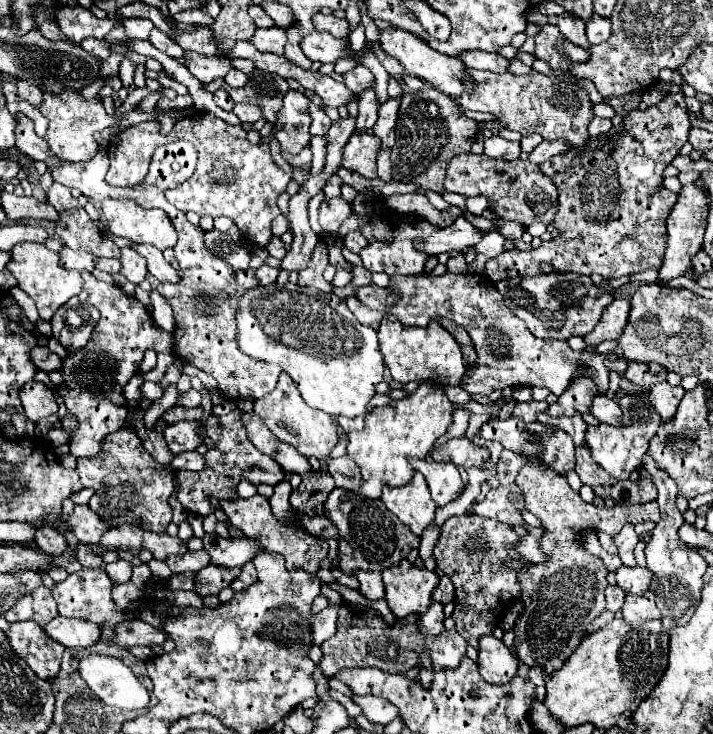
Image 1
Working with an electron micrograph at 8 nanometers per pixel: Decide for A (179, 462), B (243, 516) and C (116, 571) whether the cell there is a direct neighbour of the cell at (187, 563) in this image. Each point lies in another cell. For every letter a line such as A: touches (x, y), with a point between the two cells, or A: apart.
A: apart
B: apart
C: apart

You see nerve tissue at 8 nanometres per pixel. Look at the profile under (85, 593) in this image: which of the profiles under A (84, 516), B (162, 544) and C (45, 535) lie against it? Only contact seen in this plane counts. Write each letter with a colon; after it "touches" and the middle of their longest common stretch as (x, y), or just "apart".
A: apart
B: apart
C: apart

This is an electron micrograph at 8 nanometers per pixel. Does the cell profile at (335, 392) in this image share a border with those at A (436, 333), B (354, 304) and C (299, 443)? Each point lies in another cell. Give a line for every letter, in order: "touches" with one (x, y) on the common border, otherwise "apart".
A: touches (381, 352)
B: touches (357, 318)
C: touches (303, 398)

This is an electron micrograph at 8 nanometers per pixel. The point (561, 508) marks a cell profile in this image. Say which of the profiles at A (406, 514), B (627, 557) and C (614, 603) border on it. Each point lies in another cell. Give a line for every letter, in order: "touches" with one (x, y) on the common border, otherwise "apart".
A: apart
B: touches (622, 527)
C: touches (604, 597)

